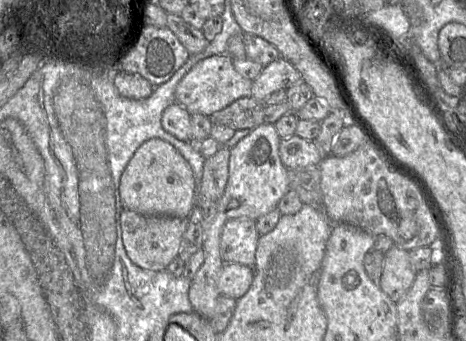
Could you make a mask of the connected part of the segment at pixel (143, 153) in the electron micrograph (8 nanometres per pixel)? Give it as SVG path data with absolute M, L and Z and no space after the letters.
M152 138L136 150L119 183L123 209L145 216L188 218L196 205L196 183L189 163L170 143Z

